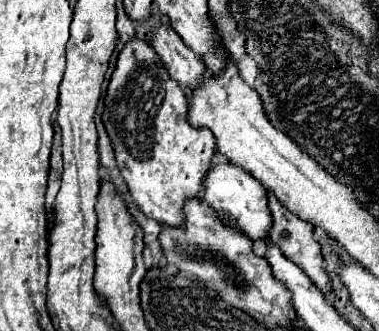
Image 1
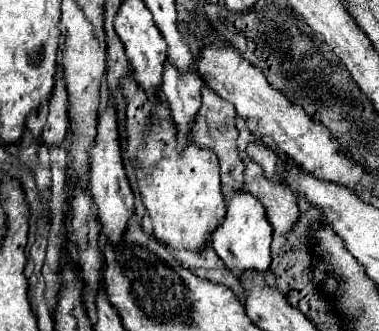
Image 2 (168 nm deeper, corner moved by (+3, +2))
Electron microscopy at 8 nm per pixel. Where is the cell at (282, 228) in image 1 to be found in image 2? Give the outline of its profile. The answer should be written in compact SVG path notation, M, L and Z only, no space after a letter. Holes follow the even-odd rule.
M246 161L244 189L262 201L268 221L274 227L274 237L284 241L300 217L298 199L294 197L294 193L288 187L280 185L280 181L264 179L260 167L252 161Z

